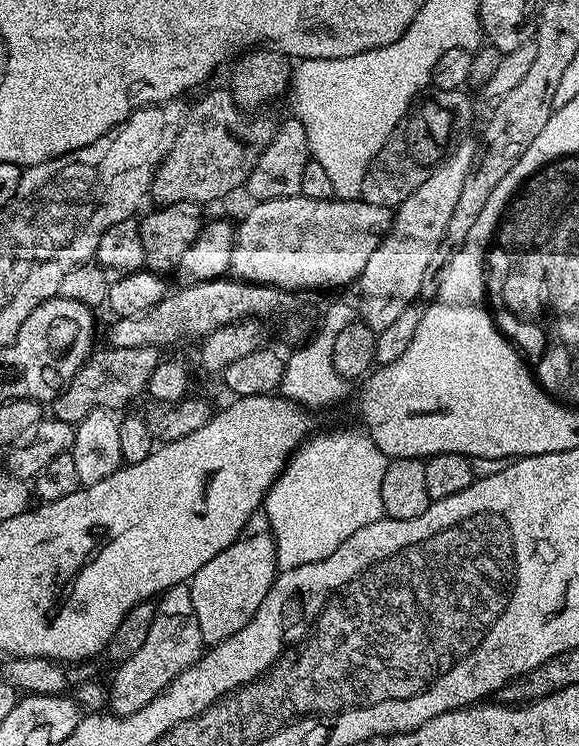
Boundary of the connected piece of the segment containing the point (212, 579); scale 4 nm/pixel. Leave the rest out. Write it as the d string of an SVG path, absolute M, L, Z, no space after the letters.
M267 531L257 536L251 534L231 544L222 554L214 554L202 570L198 570L190 581L194 614L198 618L198 630L202 630L205 645L220 644L226 638L238 634L250 618L262 606L262 598L272 589L276 581L276 543Z

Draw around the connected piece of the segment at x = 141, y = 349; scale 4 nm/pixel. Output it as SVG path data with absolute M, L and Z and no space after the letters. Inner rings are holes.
M108 346L105 349L105 352L93 351L88 361L80 367L75 378L56 395L55 400L51 401L51 415L55 419L75 426L81 420L85 420L91 412L124 408L131 400L145 395L150 382L150 374L154 374L154 370L161 362L161 349L154 346L138 346L137 348Z

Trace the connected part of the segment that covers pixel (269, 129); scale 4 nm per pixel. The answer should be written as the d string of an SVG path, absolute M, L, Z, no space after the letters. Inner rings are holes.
M227 87L216 88L208 92L193 108L191 115L180 127L174 146L170 146L168 156L158 166L152 179L151 199L157 205L173 204L174 202L190 202L207 206L211 200L220 200L231 194L235 188L243 189L247 185L250 174L262 154L262 150L272 140L274 124L268 120L251 120L249 113L234 102L231 91Z

